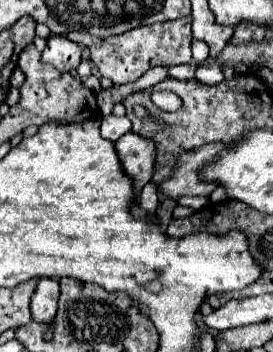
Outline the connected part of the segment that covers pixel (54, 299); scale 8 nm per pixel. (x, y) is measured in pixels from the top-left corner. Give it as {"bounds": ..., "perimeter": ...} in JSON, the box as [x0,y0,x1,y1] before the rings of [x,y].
{"bounds":[32,278,60,326],"perimeter":[[[40,278],[36,294],[32,298],[32,320],[38,324],[52,326],[54,316],[58,312],[58,296],[60,296],[60,286],[56,280],[50,278]]]}

